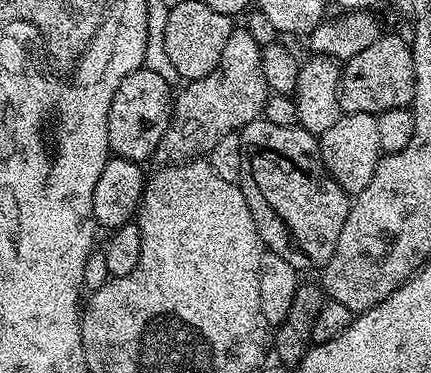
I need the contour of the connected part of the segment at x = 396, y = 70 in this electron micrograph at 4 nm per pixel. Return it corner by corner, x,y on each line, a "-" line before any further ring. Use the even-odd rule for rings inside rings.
383,33
361,53
342,64
339,72
339,110
349,115
369,113
376,116
389,109
410,108
414,88
411,45
401,41
397,34

